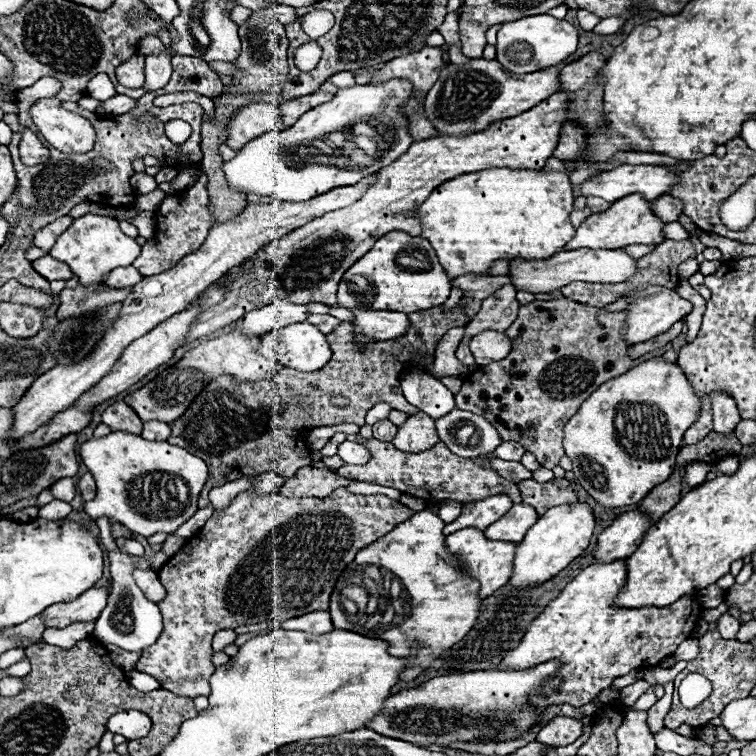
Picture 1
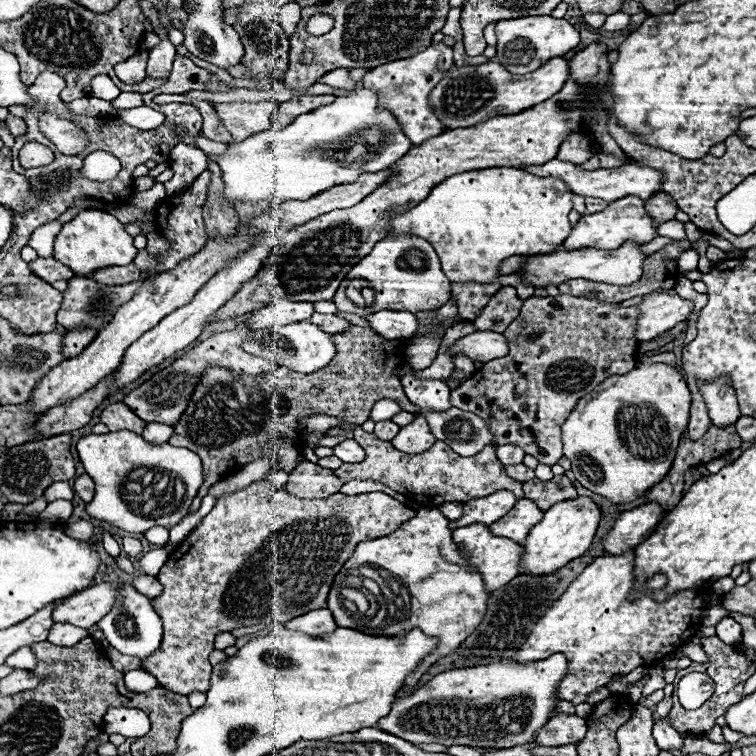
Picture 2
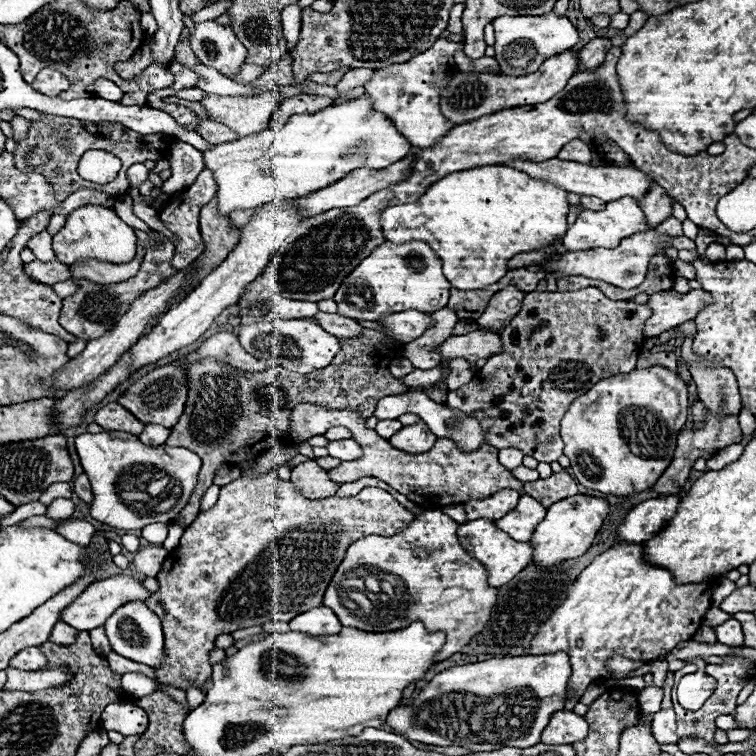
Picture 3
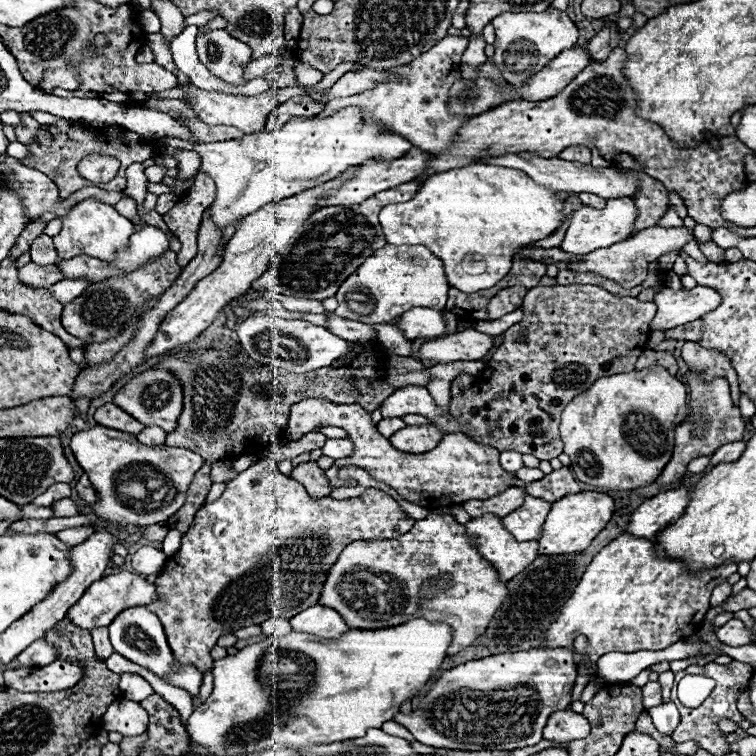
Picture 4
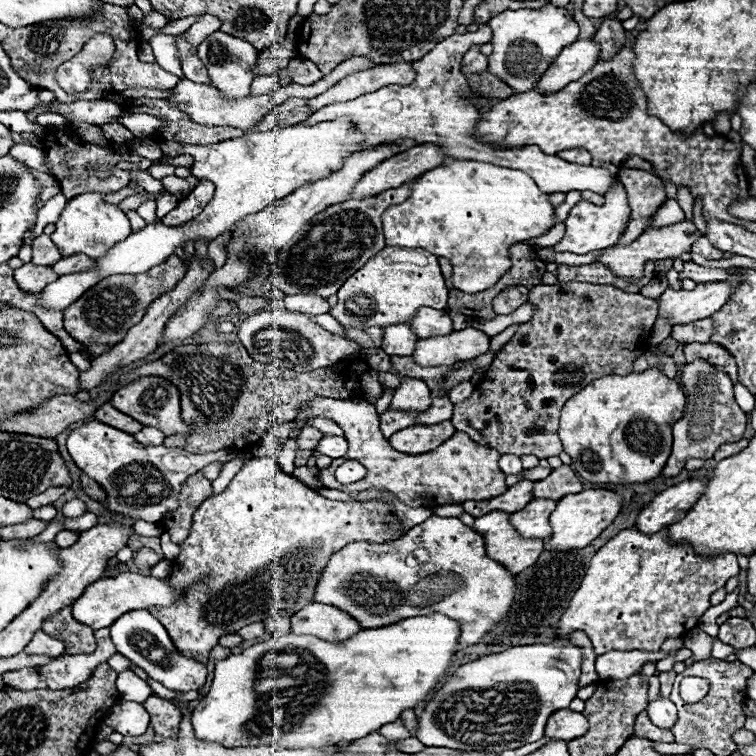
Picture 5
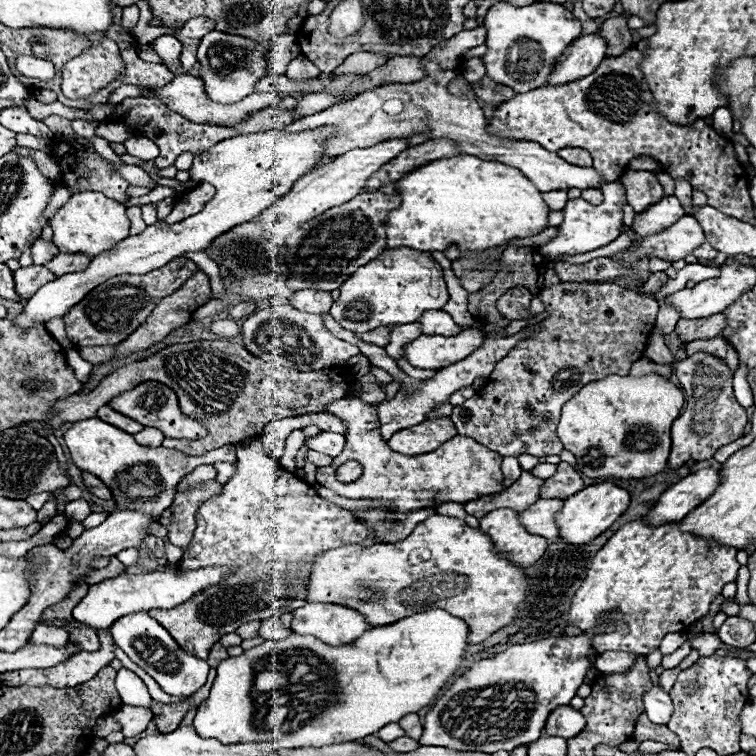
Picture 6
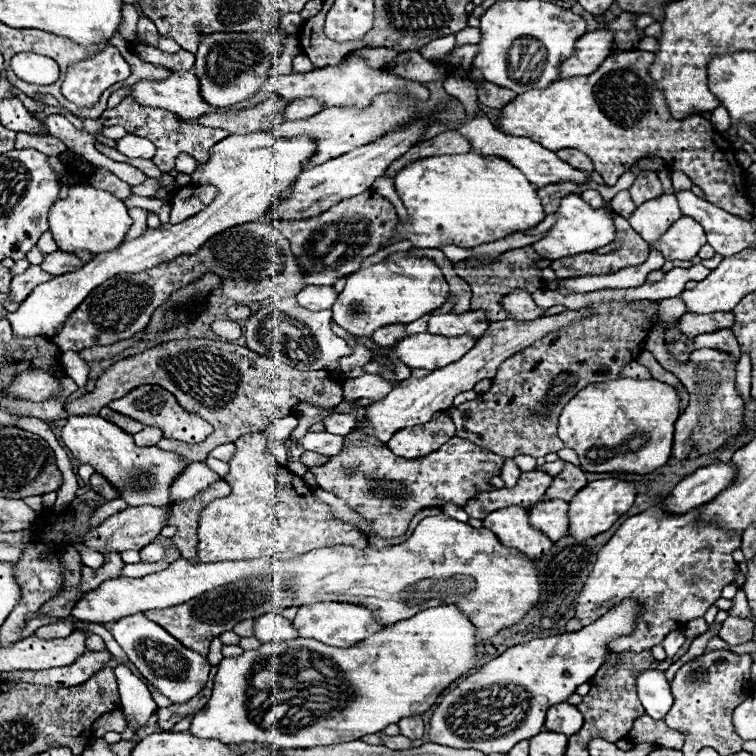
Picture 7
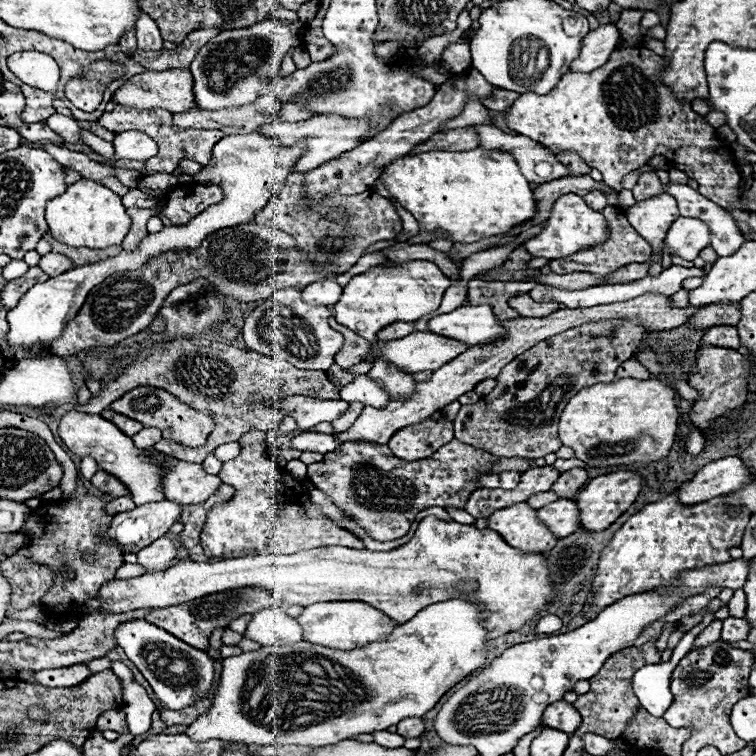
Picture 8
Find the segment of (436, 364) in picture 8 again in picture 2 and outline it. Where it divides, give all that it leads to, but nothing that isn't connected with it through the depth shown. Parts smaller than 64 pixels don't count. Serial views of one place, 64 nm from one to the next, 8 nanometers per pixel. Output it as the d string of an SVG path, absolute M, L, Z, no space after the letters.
M472 332L460 340L456 340L450 346L452 354L464 354L468 358L472 358L474 362L490 362L492 358L502 358L504 354L508 354L508 344L506 338L498 332Z

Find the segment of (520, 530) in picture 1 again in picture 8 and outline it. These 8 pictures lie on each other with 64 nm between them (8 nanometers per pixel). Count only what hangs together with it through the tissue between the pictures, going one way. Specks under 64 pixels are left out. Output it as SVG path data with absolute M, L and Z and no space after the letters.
M560 498L552 504L546 504L538 510L538 518L542 522L548 522L548 526L552 526L552 532L558 538L574 534L580 528L580 510L576 500Z

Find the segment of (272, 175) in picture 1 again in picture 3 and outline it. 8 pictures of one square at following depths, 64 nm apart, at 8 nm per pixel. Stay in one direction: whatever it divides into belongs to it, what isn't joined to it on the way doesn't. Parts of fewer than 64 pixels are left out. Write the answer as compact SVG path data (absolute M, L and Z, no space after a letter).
M360 96L346 104L328 106L316 114L296 114L278 132L262 130L234 142L216 144L210 150L202 150L202 156L204 166L212 172L218 184L218 214L228 218L236 210L250 210L274 200L282 202L308 196L320 188L338 182L360 166L390 166L392 162L404 158L410 148L410 142L392 126L392 122L372 110L372 100L368 96Z

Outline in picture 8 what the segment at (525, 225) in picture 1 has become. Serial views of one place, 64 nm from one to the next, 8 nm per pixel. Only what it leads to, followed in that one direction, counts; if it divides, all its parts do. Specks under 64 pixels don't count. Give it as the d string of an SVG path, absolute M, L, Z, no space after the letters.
M476 148L468 152L430 150L422 154L404 154L382 168L380 180L388 188L390 196L420 222L420 230L442 228L450 232L454 242L476 242L476 238L500 234L536 216L536 202L532 198L530 184L520 174L520 168L510 152Z

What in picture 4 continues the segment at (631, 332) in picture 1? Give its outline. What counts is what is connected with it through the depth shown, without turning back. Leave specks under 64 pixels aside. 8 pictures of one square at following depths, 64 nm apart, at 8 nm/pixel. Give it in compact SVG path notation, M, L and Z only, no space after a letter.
M696 286L692 290L672 290L664 288L656 298L658 314L652 320L650 330L670 330L672 326L682 326L684 322L694 322L704 314L720 306L720 294L716 288Z

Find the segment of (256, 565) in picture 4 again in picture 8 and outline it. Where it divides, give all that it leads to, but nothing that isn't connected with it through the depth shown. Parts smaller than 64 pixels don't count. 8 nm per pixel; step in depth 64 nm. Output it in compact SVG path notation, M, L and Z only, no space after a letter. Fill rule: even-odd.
M262 432L244 434L240 438L240 446L242 446L240 456L236 456L230 462L224 462L222 470L218 472L224 484L232 484L236 488L236 494L230 502L216 504L208 511L206 524L200 534L206 556L236 558L236 556L242 556L242 552L246 550L254 550L256 554L296 554L300 550L310 550L318 546L336 546L336 544L342 544L348 548L364 548L360 538L336 526L334 522L328 522L328 518L324 518L320 510L312 506L308 498L308 490L302 488L300 480L296 480L290 474L280 474L272 458L266 454L266 442L264 442ZM234 590L232 594L212 594L208 598L200 598L196 602L188 602L188 604L178 604L172 608L162 608L162 610L152 610L152 614L148 614L146 622L170 632L172 636L180 638L182 642L200 648L200 650L208 650L208 638L212 634L212 630L220 628L220 626L228 626L228 622L232 618L238 618L242 614L254 614L256 610L274 606L274 598L264 592L264 590Z

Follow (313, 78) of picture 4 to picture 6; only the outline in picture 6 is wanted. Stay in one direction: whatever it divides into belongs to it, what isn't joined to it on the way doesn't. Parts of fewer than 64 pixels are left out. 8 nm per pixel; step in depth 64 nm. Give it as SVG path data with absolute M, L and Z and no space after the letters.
M304 56L294 58L288 64L288 72L286 72L288 78L314 78L318 74L320 74L320 70L316 70L316 66L308 58L304 58Z

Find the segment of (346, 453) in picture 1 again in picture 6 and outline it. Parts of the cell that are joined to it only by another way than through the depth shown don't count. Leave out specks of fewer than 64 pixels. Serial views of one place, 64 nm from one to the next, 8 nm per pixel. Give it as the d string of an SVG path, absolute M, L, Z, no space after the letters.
M320 432L316 436L312 436L310 440L306 440L308 450L316 450L320 454L326 456L336 456L344 450L344 436L342 434L332 434L332 432Z

